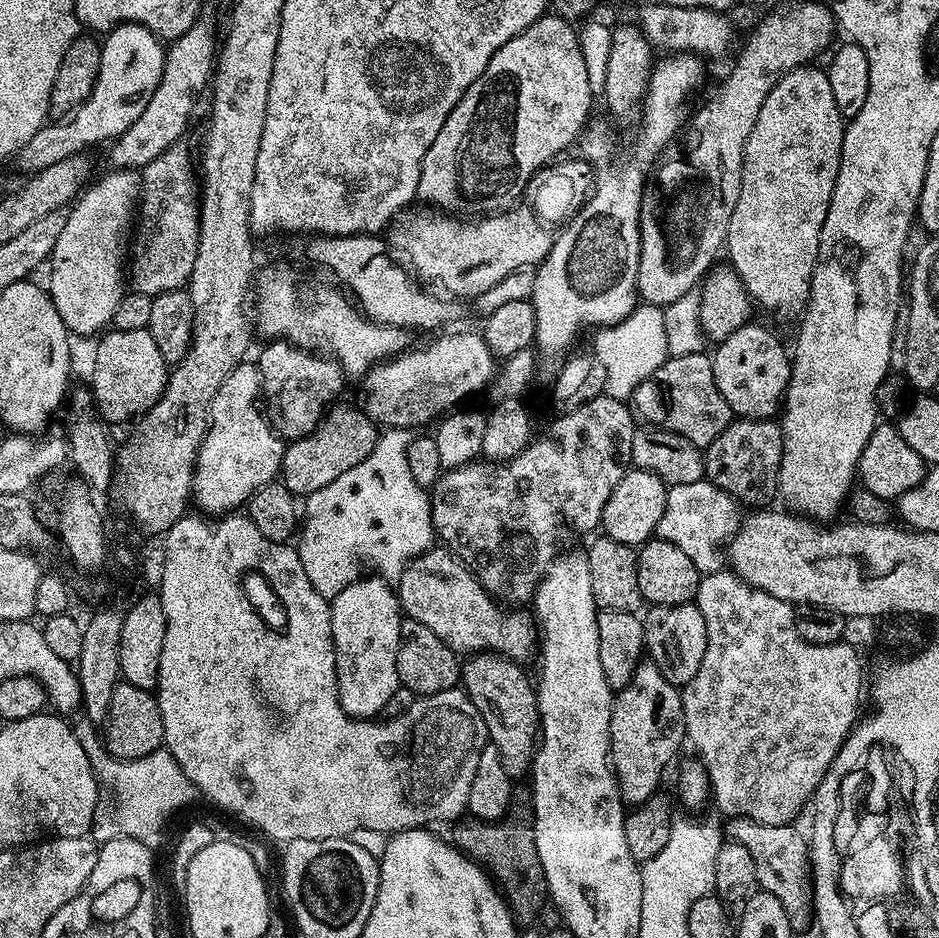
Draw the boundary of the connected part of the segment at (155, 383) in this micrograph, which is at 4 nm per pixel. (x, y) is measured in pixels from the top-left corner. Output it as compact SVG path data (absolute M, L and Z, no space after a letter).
M112 330L108 334L104 340L104 364L100 360L92 364L90 392L94 397L95 411L113 426L131 416L139 417L159 402L160 395L168 384L170 368L151 332Z

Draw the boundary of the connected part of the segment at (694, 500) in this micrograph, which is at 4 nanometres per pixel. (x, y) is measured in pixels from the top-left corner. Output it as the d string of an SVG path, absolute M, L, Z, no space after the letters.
M705 479L671 485L670 497L656 527L657 537L674 542L680 550L685 551L701 575L723 569L724 547L742 522L740 510L729 494L727 489L716 487Z

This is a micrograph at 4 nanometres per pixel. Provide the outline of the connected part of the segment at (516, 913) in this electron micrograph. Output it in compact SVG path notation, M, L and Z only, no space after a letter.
M516 806L514 812L508 812L500 820L464 818L453 827L451 843L487 869L511 908L513 917L520 922L534 921L532 919L543 910L544 904L546 908L548 900L548 887L536 845L536 815L533 812L526 814Z

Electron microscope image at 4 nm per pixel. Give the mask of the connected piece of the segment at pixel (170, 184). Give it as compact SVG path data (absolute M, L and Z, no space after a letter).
M163 154L142 168L142 195L138 200L140 237L136 240L136 261L130 264L130 280L136 283L135 291L155 298L163 292L175 292L189 283L196 246L200 243L200 218L198 215L198 180L192 177L192 164L186 157Z

